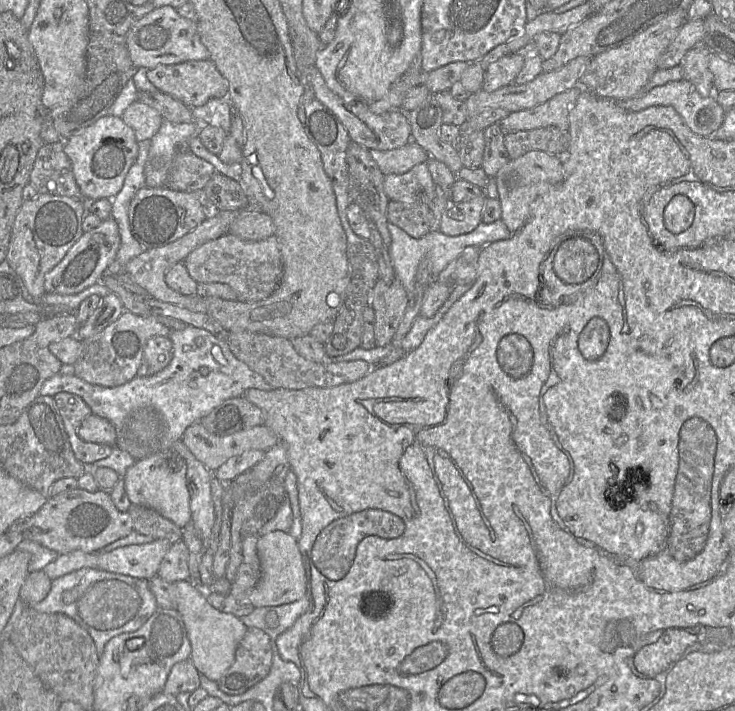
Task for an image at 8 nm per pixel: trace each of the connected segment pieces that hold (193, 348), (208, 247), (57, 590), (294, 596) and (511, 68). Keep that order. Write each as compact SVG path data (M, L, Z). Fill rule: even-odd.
M187 325L183 330L171 330L168 337L172 342L172 359L164 369L154 375L136 376L116 387L102 387L90 384L75 375L57 373L43 383L40 396L53 397L60 392L79 396L91 408L92 415L105 418L114 426L116 432L114 446L138 461L168 451L176 441L182 439L187 427L199 422L224 401L241 397L251 388L263 391L274 389L260 374L251 370L248 365L233 355L226 340L218 338L205 329Z
M225 233L190 252L181 263L197 283L227 284L236 292L237 300L245 302L256 302L269 297L283 275L283 261L274 235L261 241L246 241Z
M92 568L53 579L47 596L31 607L41 613L62 613L73 619L90 634L99 657L111 638L138 630L158 609L148 580Z
M280 530L259 535L257 552L261 565L261 576L250 594L256 607L279 606L297 601L306 594L306 572L298 540L288 532Z
M517 53L506 55L493 62L484 70L482 90L493 92L501 87L514 84L524 62L525 57Z

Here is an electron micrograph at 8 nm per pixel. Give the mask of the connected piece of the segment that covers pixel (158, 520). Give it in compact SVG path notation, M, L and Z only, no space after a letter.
M131 503L127 512L131 515L133 529L138 533L154 539L167 539L171 543L182 538L182 528L152 508Z

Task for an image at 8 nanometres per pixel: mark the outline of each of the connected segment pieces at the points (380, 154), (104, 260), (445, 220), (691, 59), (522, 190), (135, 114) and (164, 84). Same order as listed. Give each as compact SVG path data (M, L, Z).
M413 141L392 150L369 149L369 152L384 175L404 174L415 165L426 162L430 157L419 144Z
M111 217L103 220L96 228L84 232L65 256L45 274L44 290L54 294L77 294L98 283L115 260L120 241L118 225Z
M484 194L465 202L448 198L441 215L439 231L458 236L473 231L482 221L482 210L487 197Z
M701 43L684 56L681 61L683 79L695 85L698 91L704 96L714 96L716 90L713 84L713 75L709 70L709 58L711 51Z
M534 150L511 159L495 176L498 200L501 203L501 220L515 233L521 229L530 216L532 203L552 186L563 180L563 162L561 156L554 156L544 151Z
M137 99L127 106L120 118L133 129L137 142L151 139L163 120L157 110Z
M210 59L158 65L148 69L146 77L158 91L177 99L189 108L202 106L211 99L227 99L228 95L228 82Z

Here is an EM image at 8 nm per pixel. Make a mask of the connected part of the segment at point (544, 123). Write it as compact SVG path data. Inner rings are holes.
M576 86L557 94L541 105L510 113L499 122L499 125L506 133L530 131L549 126L555 126L567 132L569 111L582 90L582 87Z

